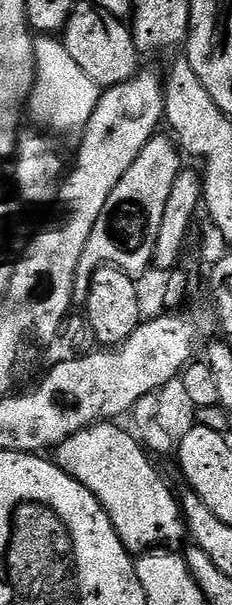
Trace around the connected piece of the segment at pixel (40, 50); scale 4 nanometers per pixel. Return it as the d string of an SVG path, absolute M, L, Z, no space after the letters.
M40 35L36 39L36 84L32 87L32 95L28 98L26 111L30 119L37 123L33 123L37 128L47 129L49 132L57 131L60 135L68 135L71 131L83 132L85 125L83 118L71 119L70 116L64 115L64 110L68 107L68 99L76 99L72 103L74 110L80 111L84 107L83 114L90 116L94 113L101 94L102 88L94 81L90 81L86 73L82 73L82 69L74 61L74 57L70 57L70 53L59 38Z

